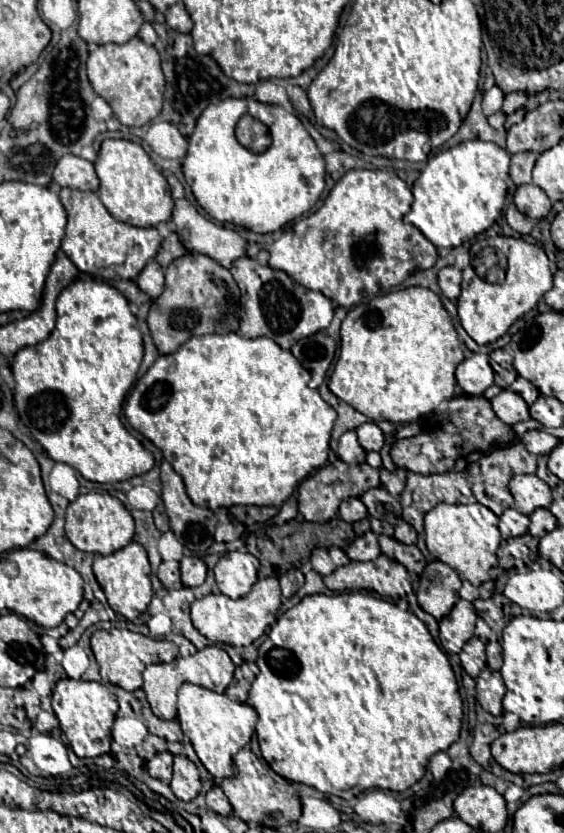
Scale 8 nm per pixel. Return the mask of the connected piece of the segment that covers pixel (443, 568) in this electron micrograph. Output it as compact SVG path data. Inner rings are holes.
M439 560L429 562L421 574L417 602L435 620L441 620L451 612L453 604L459 600L459 588L461 580L453 568Z

